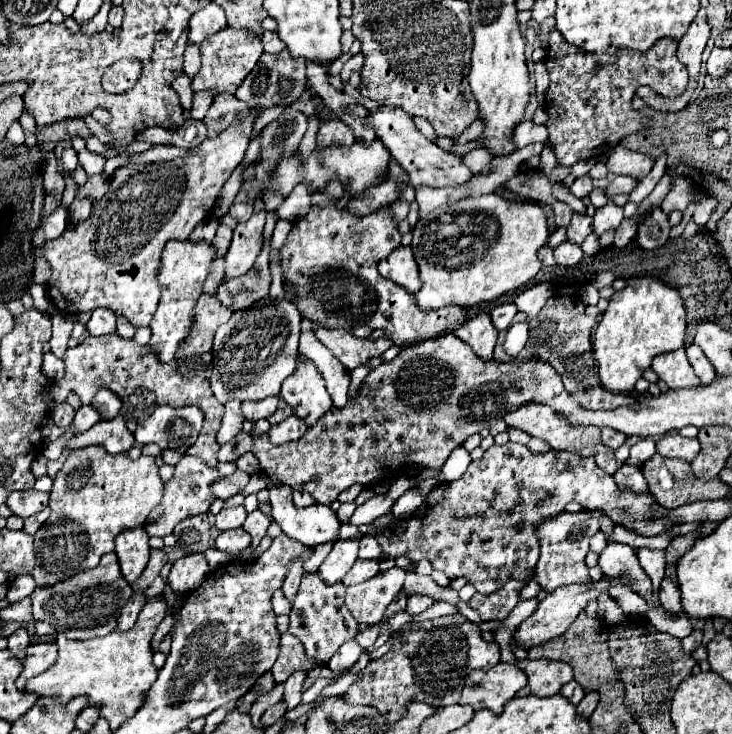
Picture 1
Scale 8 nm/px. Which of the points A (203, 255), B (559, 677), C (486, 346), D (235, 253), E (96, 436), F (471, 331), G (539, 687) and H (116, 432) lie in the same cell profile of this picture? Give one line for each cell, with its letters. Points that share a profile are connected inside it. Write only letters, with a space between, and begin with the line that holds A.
A
B G
C F
D
E H

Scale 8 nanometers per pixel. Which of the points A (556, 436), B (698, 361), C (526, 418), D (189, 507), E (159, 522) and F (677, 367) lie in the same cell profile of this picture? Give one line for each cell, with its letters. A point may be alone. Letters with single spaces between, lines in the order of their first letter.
A C
B
D E
F

